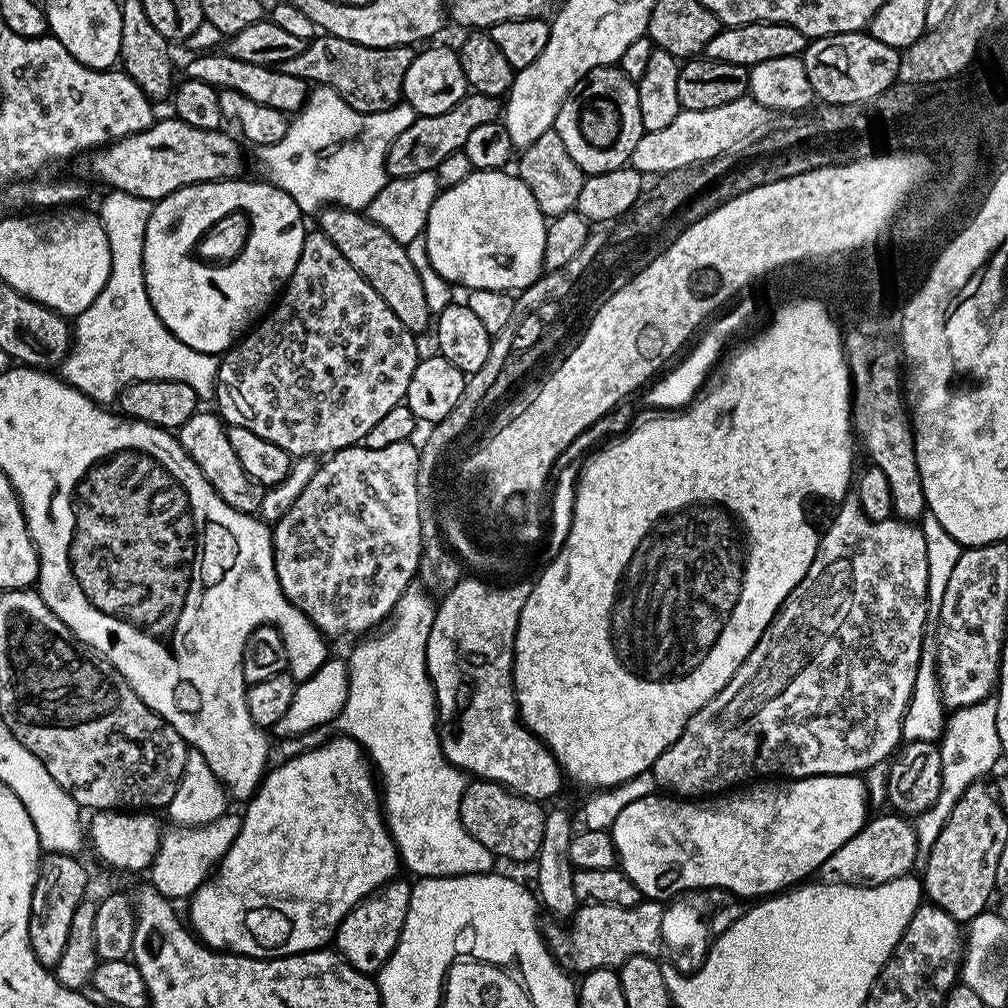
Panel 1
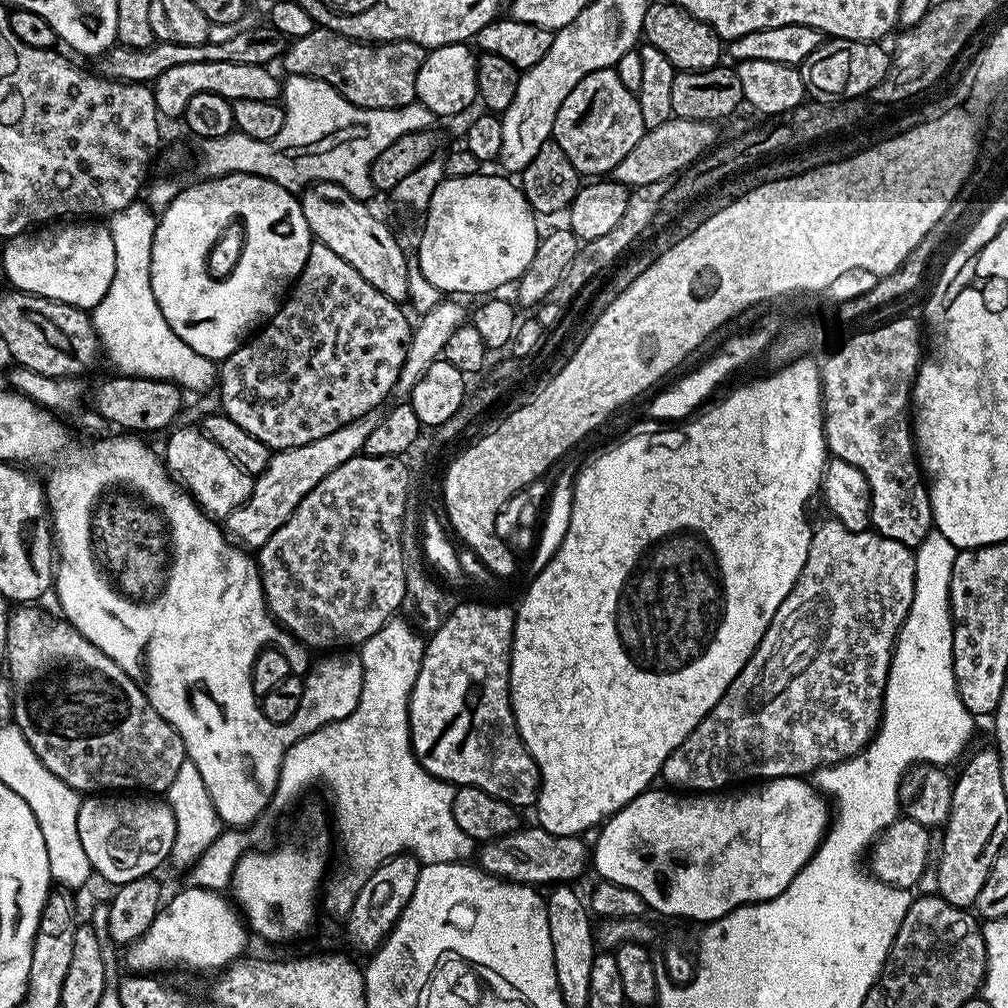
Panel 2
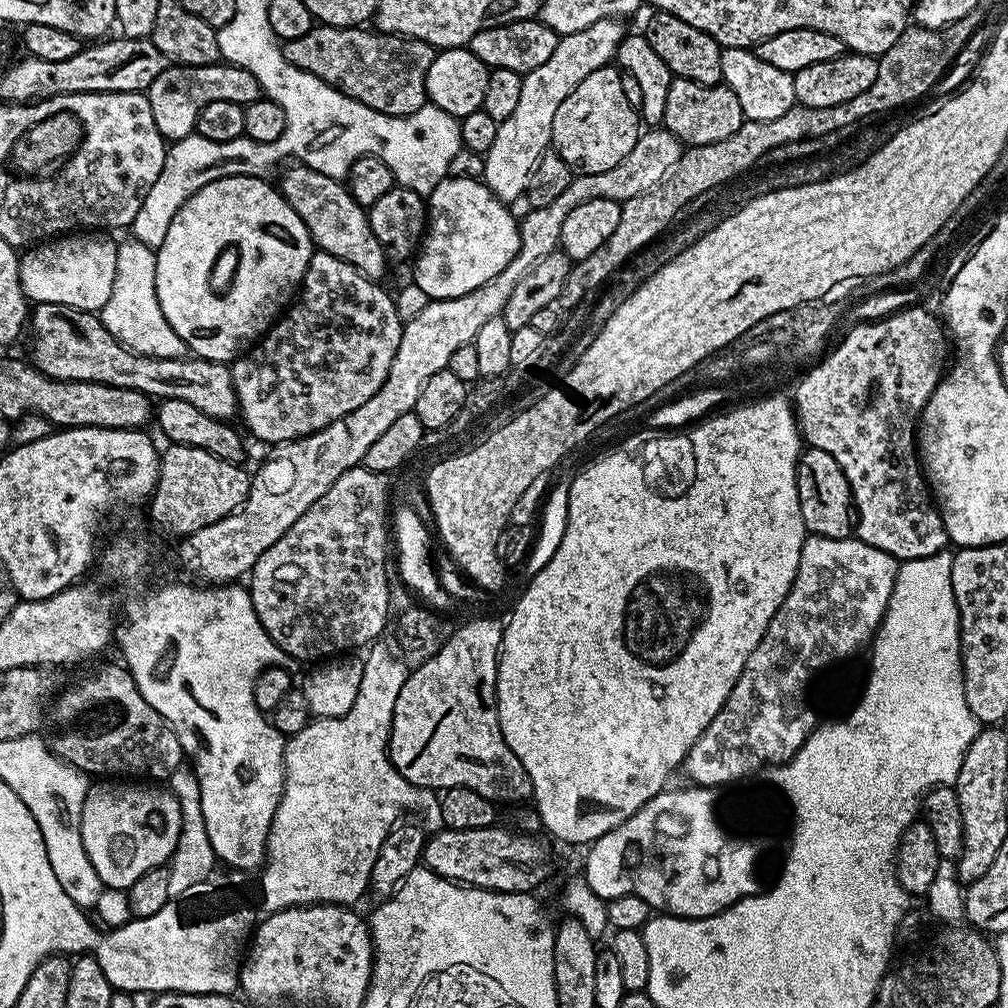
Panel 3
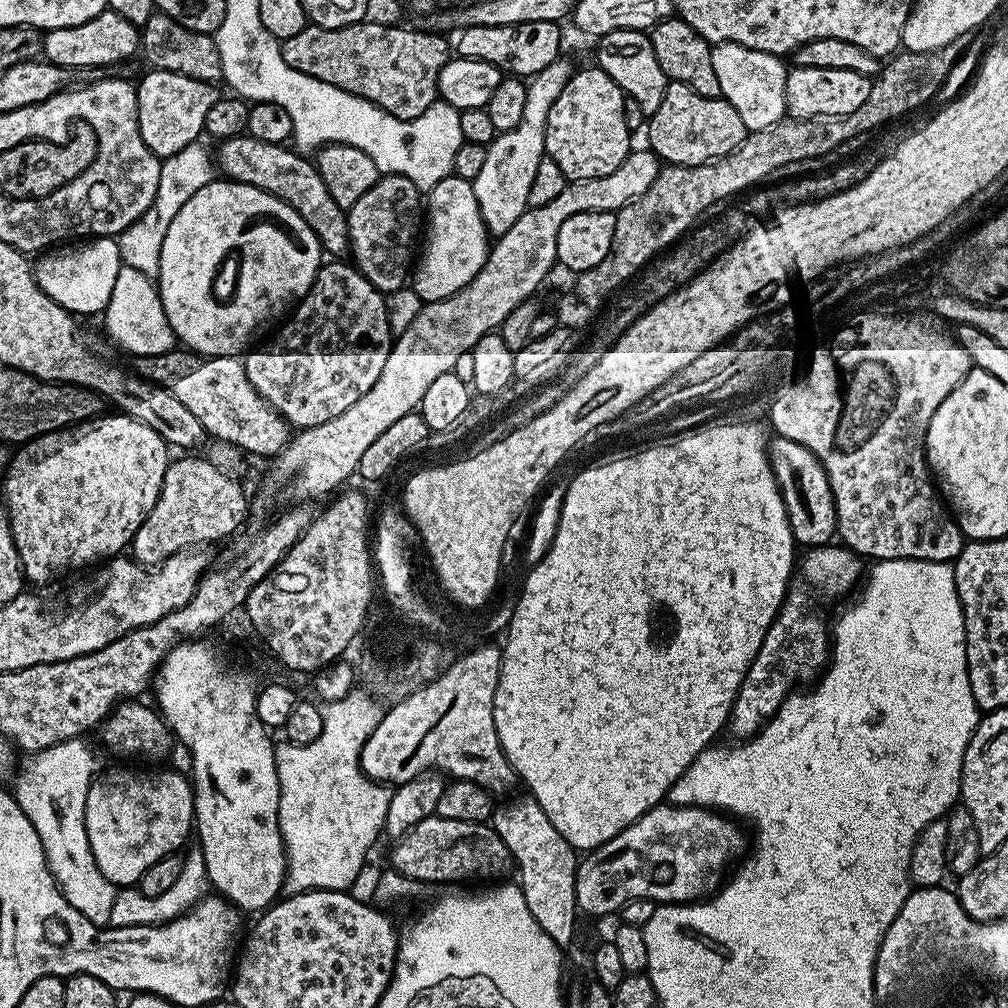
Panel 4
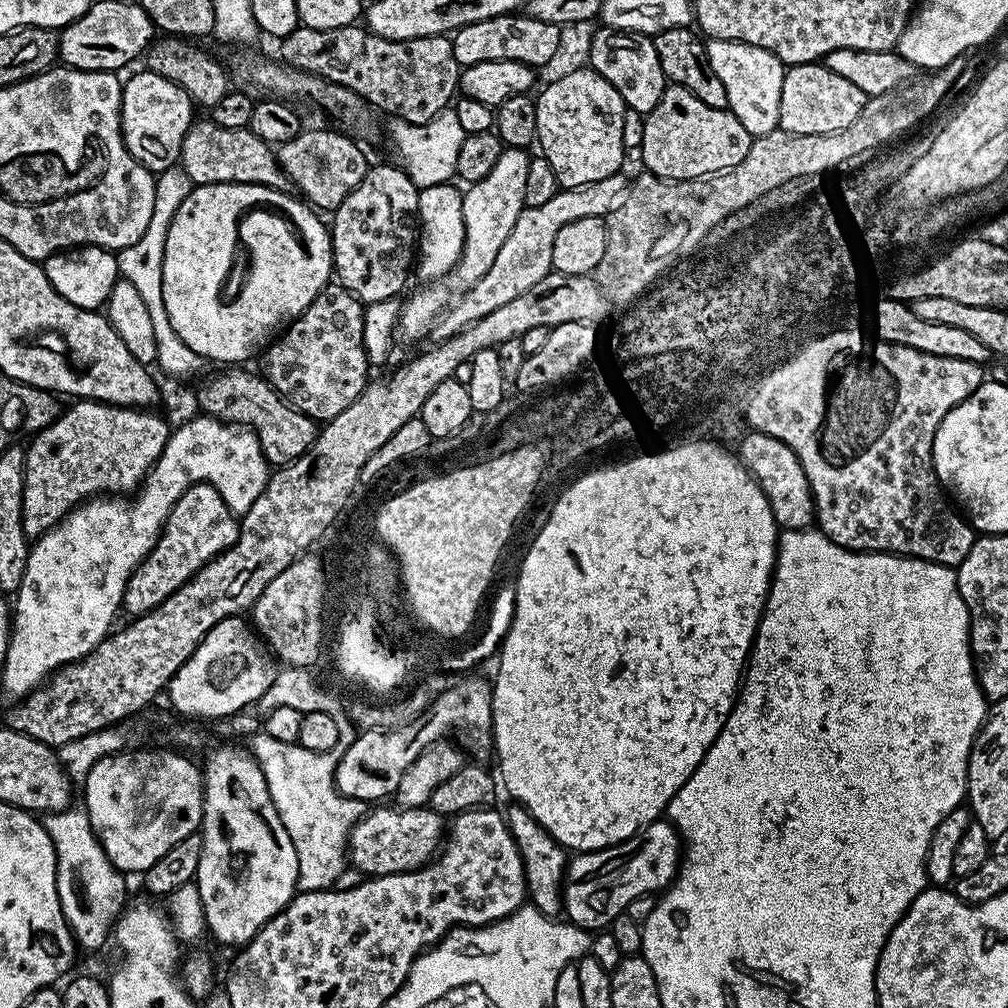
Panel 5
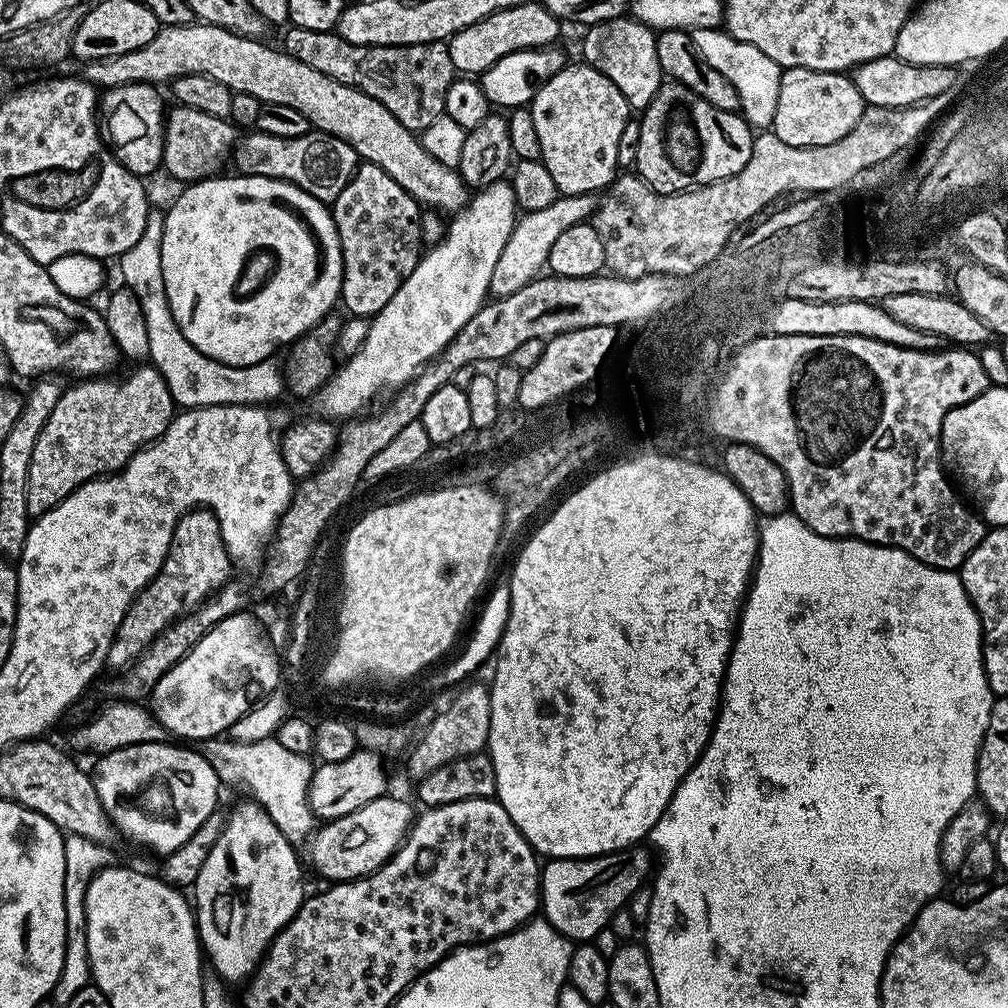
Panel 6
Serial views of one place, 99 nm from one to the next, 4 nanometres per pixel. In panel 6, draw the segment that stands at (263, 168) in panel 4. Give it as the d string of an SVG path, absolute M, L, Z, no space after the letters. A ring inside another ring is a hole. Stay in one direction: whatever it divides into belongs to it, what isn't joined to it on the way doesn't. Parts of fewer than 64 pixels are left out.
M176 106L167 113L164 122L164 163L163 171L168 171L176 180L195 182L207 180L231 157L238 139L238 129L231 119L214 118L214 114L202 114L202 110Z

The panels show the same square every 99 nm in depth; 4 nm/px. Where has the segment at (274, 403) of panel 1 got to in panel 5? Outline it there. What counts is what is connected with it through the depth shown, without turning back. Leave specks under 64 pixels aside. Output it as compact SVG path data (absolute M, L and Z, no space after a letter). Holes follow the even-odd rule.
M330 282L298 319L264 349L263 375L302 414L327 422L342 414L370 383L368 351L364 349L365 305L339 282Z

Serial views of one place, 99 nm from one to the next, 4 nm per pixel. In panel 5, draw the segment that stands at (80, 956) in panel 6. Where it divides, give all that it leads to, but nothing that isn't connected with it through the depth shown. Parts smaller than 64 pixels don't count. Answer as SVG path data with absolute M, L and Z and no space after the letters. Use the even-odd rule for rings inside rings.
M69 806L62 812L49 812L43 817L43 826L48 831L48 840L54 842L56 855L56 889L62 914L79 947L96 952L104 943L109 943L114 923L125 907L125 873L119 872L104 853L104 847L90 826L88 813L80 806Z

